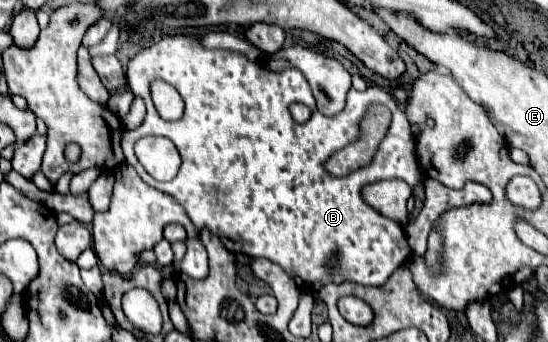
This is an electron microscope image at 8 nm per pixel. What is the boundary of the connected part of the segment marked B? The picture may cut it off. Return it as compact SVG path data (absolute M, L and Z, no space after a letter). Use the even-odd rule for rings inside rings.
M170 35L162 37L158 43L150 45L142 53L138 53L128 63L128 87L134 95L144 99L146 119L134 131L124 131L122 135L122 151L126 161L136 169L144 183L162 193L172 195L190 217L196 231L208 227L216 235L220 235L222 243L230 253L244 253L248 257L264 257L272 263L278 263L292 279L300 291L316 295L328 283L360 283L380 287L388 281L392 271L396 271L404 261L408 261L408 241L404 231L394 221L376 213L370 205L366 205L360 197L360 189L366 183L374 183L380 179L402 179L408 185L422 183L422 173L414 155L414 137L410 131L410 123L404 111L396 105L392 95L388 95L380 87L372 87L366 91L348 91L346 107L336 117L324 117L316 111L314 97L310 93L308 81L296 69L286 73L270 73L262 63L252 63L244 55L234 51L218 51L202 47L198 37L186 35ZM152 79L164 79L176 87L182 95L186 109L184 117L176 123L164 121L148 95L148 85ZM304 103L312 109L310 121L304 125L294 123L288 105ZM382 103L392 111L392 125L388 135L382 141L372 165L350 173L348 177L336 177L324 169L324 163L340 149L354 141L354 123L360 123L368 111L368 105ZM146 135L164 135L168 137L178 153L182 155L182 167L174 181L158 183L154 181L144 167L138 163L134 155L134 143ZM330 257L336 257L332 265L332 273L328 269Z

